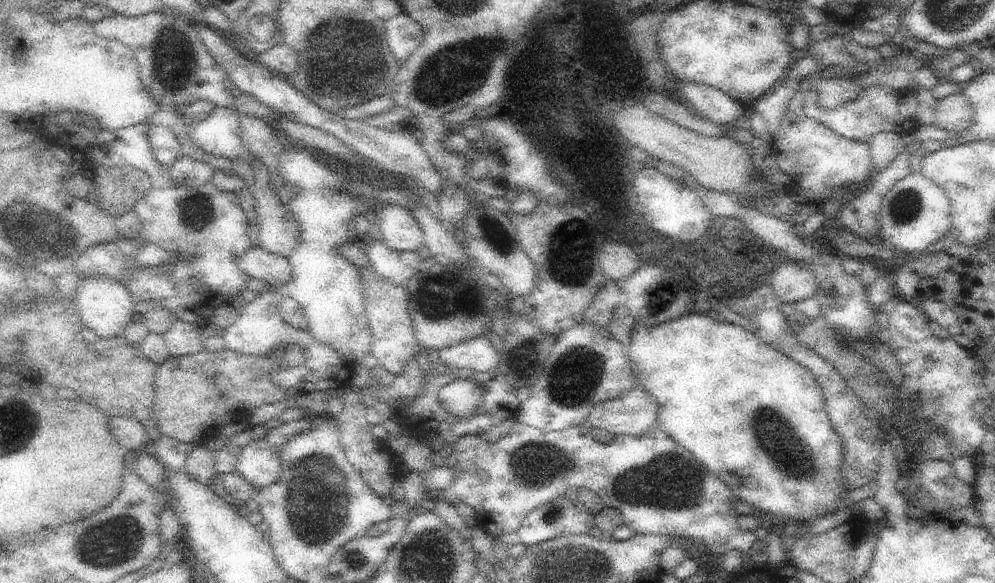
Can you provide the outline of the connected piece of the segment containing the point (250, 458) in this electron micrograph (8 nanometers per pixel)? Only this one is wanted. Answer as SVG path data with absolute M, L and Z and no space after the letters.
M260 436L259 440L251 440L241 448L241 456L237 465L237 472L244 476L258 491L278 481L281 476L282 448L272 446L266 438Z

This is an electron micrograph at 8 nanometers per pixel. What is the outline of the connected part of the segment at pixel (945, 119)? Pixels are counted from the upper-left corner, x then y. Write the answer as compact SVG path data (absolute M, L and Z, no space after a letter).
M963 92L938 100L934 127L945 131L962 132L972 124L972 104Z

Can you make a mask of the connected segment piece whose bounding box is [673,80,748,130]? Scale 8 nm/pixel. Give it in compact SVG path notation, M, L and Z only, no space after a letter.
M673 80L673 85L691 108L720 127L732 130L738 118L748 113L747 107L740 105L730 96L724 95L724 92L710 88L706 84Z

